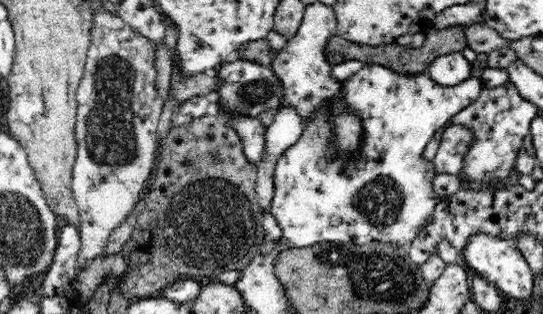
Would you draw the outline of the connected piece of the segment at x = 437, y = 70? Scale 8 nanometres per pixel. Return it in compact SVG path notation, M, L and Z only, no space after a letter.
M452 52L446 55L439 55L429 63L428 75L438 85L450 87L458 85L462 81L472 77L472 64L464 58L461 52Z

